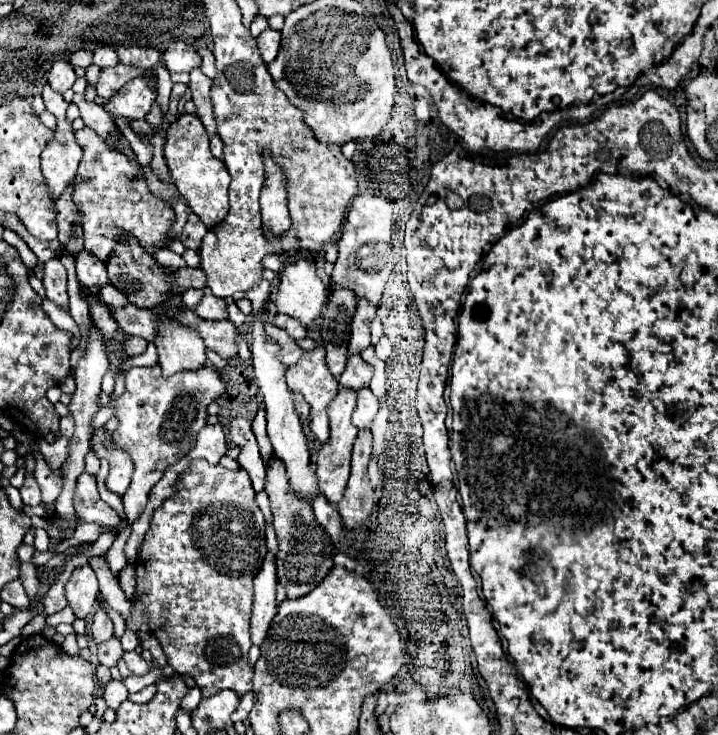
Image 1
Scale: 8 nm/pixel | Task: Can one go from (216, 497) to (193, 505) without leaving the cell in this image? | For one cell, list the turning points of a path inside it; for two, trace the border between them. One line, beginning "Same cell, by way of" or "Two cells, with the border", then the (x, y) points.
Same cell, by way of (205, 502)

